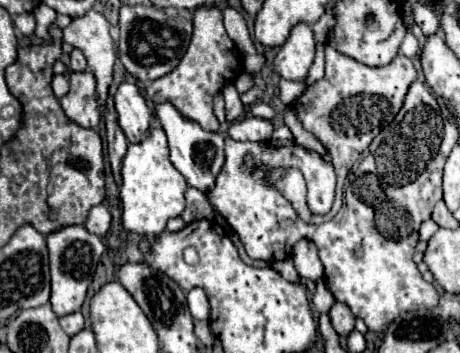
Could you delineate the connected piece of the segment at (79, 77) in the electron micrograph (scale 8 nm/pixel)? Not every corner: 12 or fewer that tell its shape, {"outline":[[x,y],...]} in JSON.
{"outline":[[92,72],[70,74],[60,98],[66,116],[82,128],[98,128]]}

